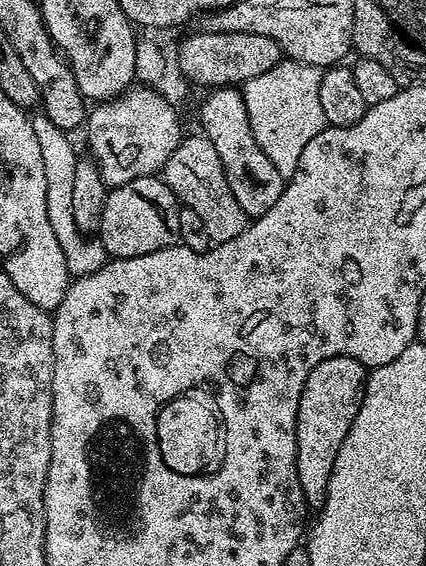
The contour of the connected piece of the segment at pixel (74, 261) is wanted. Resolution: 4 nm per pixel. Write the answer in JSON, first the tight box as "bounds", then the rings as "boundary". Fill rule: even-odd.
{"bounds":[31,111,109,278],"boundary":[[[39,111],[31,117],[31,126],[37,135],[37,143],[41,143],[41,164],[45,167],[45,207],[49,211],[49,223],[53,226],[53,235],[57,235],[57,243],[61,243],[61,251],[65,255],[68,274],[72,278],[84,277],[97,271],[109,260],[105,247],[97,239],[88,239],[77,227],[73,219],[73,178],[80,158],[75,154],[75,145],[70,141],[68,130],[57,127],[49,120],[46,113]]]}

